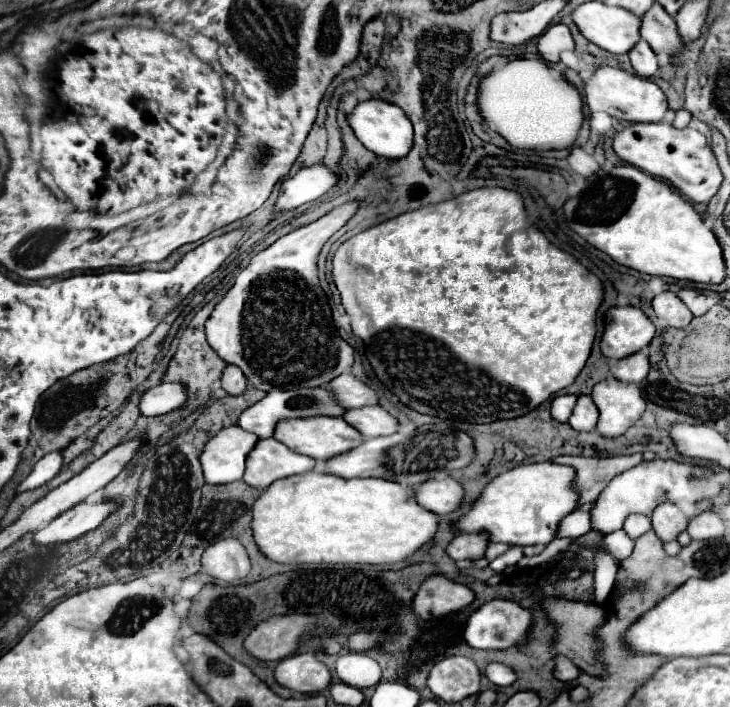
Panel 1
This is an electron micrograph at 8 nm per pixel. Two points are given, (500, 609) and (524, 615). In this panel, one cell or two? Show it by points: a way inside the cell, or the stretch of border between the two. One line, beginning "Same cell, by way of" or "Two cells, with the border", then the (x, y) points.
Same cell, by way of (512, 608)

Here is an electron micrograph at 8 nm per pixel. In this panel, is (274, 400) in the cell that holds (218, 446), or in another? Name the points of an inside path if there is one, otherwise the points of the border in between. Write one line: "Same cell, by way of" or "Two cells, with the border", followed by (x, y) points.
Two cells, with the border (238, 424), (244, 430), (254, 433), (261, 439)

